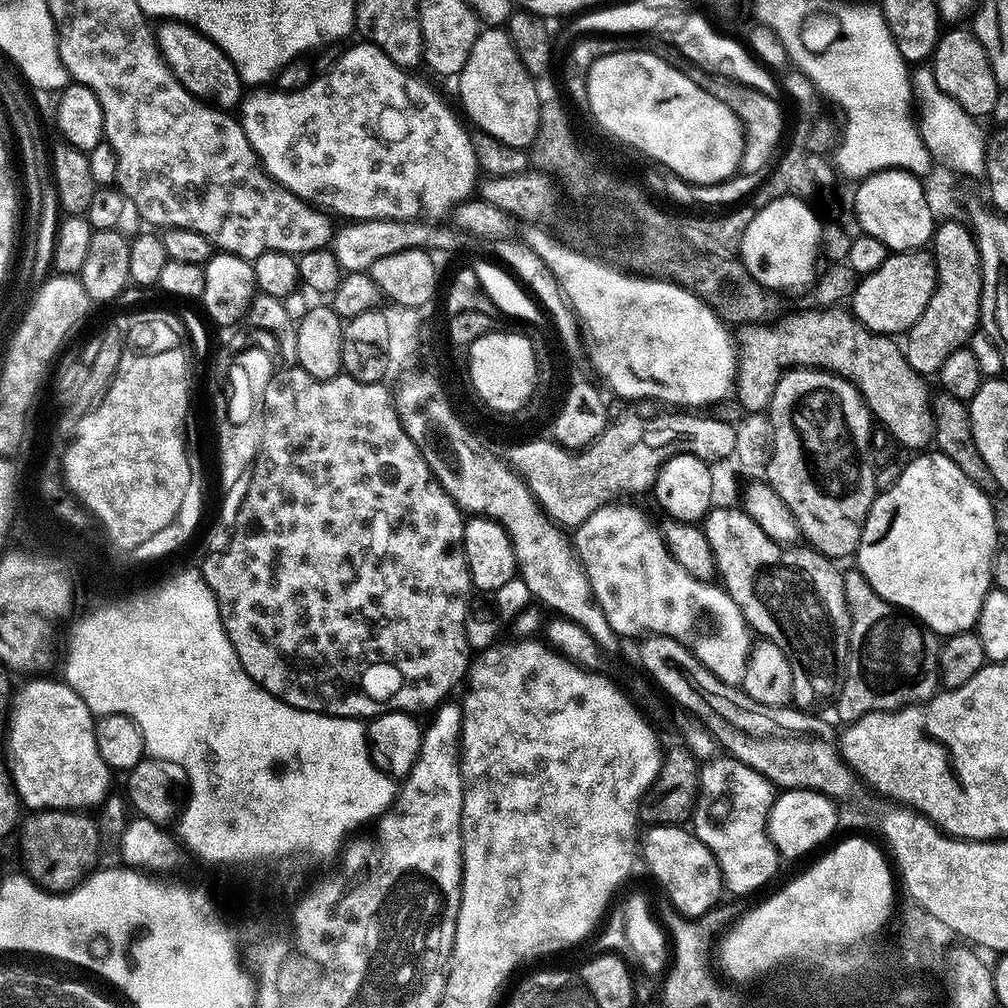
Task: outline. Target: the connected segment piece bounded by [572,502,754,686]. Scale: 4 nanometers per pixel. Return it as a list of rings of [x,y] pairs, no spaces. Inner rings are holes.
[[[609,502],[603,508],[594,510],[594,514],[590,514],[590,518],[577,527],[572,536],[573,548],[588,575],[596,605],[602,614],[606,614],[606,622],[610,622],[610,626],[617,630],[645,628],[645,633],[674,638],[703,660],[708,671],[717,676],[722,684],[743,685],[754,636],[734,598],[730,598],[723,587],[716,585],[715,588],[715,583],[700,580],[682,570],[682,566],[678,566],[678,562],[674,562],[668,553],[661,529],[657,525],[655,528],[638,509],[618,503]]]

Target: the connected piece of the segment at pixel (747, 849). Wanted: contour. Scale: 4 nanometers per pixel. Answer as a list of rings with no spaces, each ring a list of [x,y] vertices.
[[[731,758],[709,759],[698,768],[698,795],[690,828],[714,854],[724,887],[736,896],[748,896],[768,884],[782,865],[782,857],[768,837],[768,815],[778,792],[758,770]]]

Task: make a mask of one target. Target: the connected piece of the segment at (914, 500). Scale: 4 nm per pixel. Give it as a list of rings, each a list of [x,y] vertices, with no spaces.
[[[939,450],[913,456],[916,457],[901,470],[900,477],[885,492],[883,489],[870,506],[862,530],[860,545],[857,546],[854,553],[854,564],[866,578],[866,582],[870,582],[870,586],[883,600],[895,604],[897,608],[911,614],[928,631],[935,632],[937,637],[947,638],[953,636],[956,632],[970,632],[975,629],[976,619],[982,610],[982,602],[988,591],[993,587],[992,559],[998,551],[998,545],[996,545],[996,512],[992,509],[993,497],[978,487],[973,480],[966,478],[966,474],[962,474],[962,470],[958,470],[958,466],[954,466],[954,462],[950,462],[950,458],[943,456]]]

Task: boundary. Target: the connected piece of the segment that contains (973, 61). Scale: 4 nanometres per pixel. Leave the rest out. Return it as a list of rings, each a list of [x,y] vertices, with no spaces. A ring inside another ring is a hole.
[[[952,26],[941,35],[936,49],[930,57],[930,67],[937,79],[938,86],[946,95],[958,102],[966,114],[975,118],[991,117],[994,102],[998,102],[998,94],[1002,91],[1000,83],[994,78],[994,70],[990,70],[990,58],[986,58],[986,50],[982,50],[982,42],[964,26]]]

